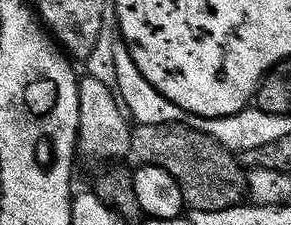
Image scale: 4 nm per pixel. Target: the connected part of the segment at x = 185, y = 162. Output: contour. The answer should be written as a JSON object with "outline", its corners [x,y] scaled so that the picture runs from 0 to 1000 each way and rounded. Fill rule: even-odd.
{"outline":[[[639,538],[471,551],[450,578],[426,707],[447,733],[519,724],[570,751],[605,796],[636,916],[653,929],[784,929],[849,880],[845,760],[814,684]]]}

